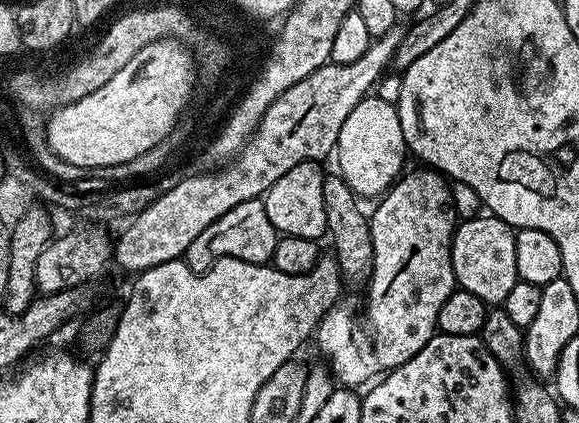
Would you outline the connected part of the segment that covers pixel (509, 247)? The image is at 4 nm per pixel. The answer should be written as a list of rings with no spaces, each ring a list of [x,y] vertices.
[[[487,214],[474,217],[455,226],[454,240],[450,246],[455,284],[461,290],[475,293],[476,297],[491,306],[505,304],[514,284],[520,280],[516,269],[515,228],[502,218]]]

